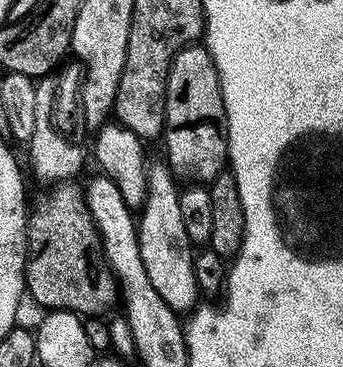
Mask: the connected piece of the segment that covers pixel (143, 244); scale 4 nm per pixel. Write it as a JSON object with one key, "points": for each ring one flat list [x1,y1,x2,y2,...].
{"points":[[150,163,148,169,149,189,136,221,139,254,143,258,147,278,151,278,151,286,155,286,159,298,163,298,163,302,167,302,173,312,185,314,198,303,199,289,193,269,195,248,187,238,187,230,183,226,179,210,179,184,170,172,168,163]]}

